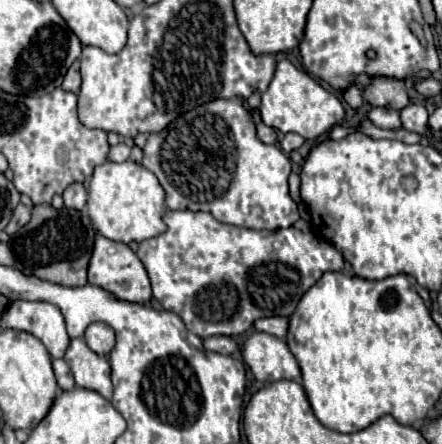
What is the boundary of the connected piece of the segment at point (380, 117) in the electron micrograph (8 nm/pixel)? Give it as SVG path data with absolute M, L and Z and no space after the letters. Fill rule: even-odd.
M370 108L370 112L366 114L368 120L384 130L398 130L400 124L400 112L392 110L392 108Z

